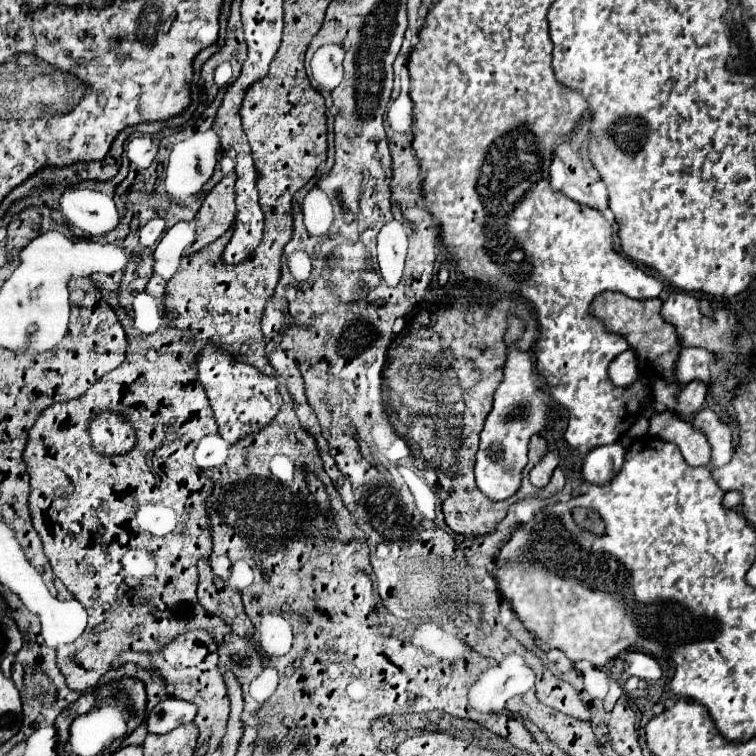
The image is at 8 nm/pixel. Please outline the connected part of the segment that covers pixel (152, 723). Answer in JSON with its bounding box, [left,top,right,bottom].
[147,696,197,734]

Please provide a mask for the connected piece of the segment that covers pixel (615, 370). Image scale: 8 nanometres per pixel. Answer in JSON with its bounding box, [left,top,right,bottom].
[609,348,639,386]

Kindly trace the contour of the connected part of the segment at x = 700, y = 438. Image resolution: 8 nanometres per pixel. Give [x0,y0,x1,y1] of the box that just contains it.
[649,412,711,466]

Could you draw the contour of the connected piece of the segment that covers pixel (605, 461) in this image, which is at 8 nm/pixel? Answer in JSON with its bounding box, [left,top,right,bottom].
[581,440,627,484]

